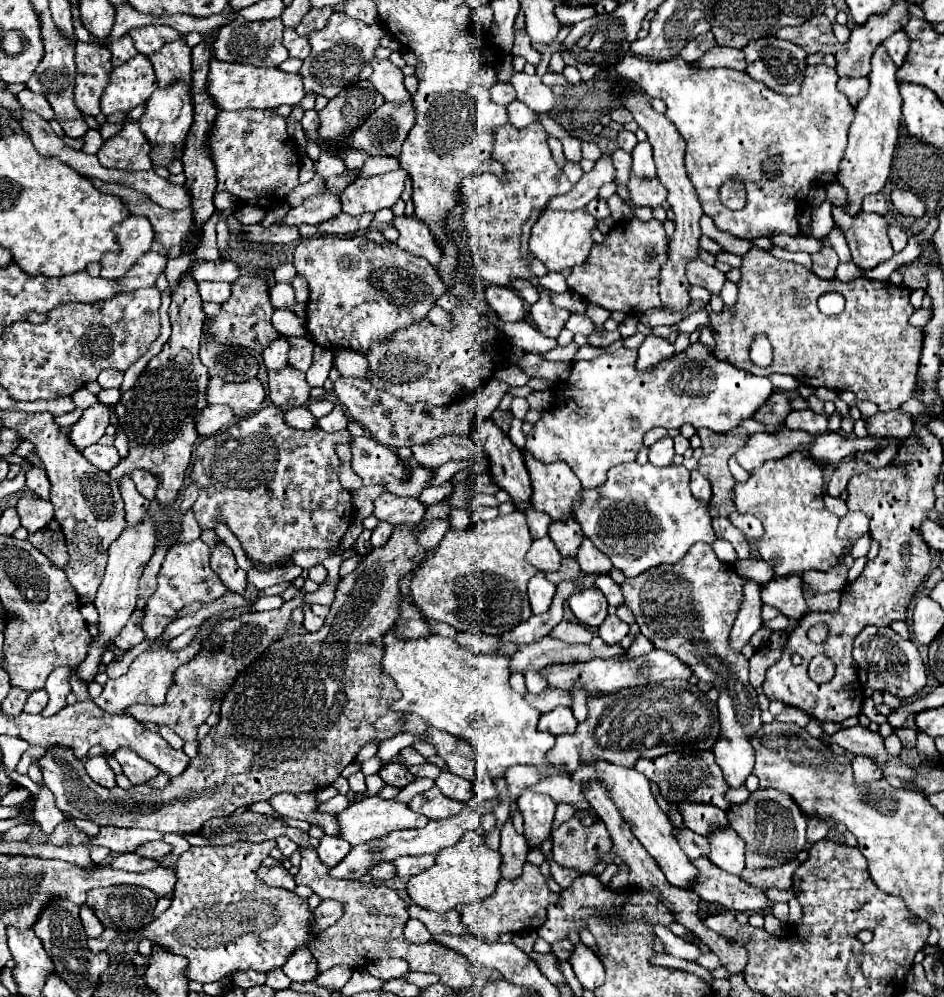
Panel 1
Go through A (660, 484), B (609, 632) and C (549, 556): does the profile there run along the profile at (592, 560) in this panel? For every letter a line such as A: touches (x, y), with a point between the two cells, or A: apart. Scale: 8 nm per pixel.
A: touches (599, 551)
B: apart
C: apart

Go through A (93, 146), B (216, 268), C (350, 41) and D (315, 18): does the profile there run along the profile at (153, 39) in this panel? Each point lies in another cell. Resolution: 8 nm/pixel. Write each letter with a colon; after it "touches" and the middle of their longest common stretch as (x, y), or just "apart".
A: apart
B: apart
C: apart
D: apart

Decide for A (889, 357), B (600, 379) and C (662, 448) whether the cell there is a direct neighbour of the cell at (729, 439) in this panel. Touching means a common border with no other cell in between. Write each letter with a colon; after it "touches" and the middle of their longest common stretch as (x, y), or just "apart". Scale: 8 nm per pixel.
A: apart
B: touches (718, 433)
C: apart

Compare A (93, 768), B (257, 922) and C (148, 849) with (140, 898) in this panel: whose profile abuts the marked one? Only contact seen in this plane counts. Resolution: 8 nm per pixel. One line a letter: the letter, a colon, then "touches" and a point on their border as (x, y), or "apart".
A: apart
B: touches (141, 928)
C: apart

